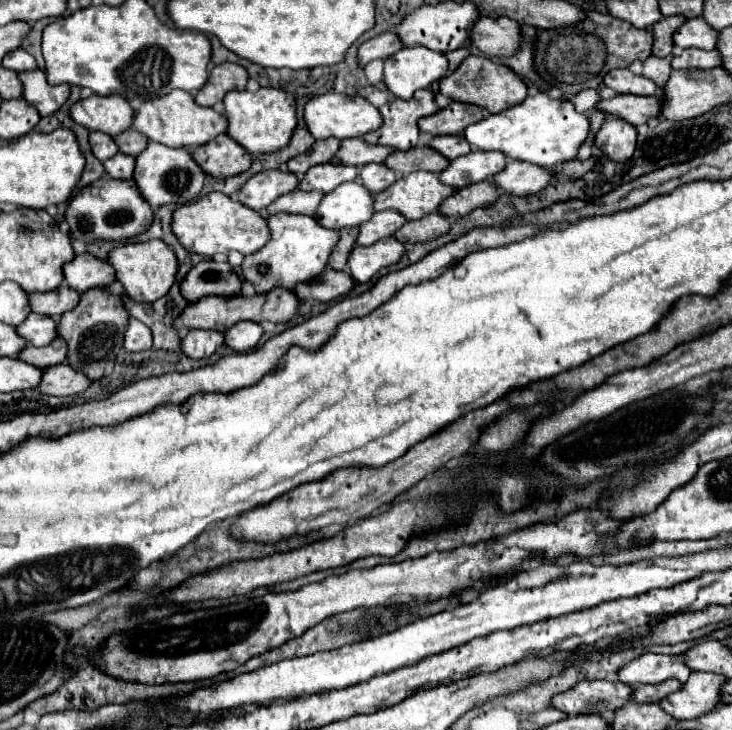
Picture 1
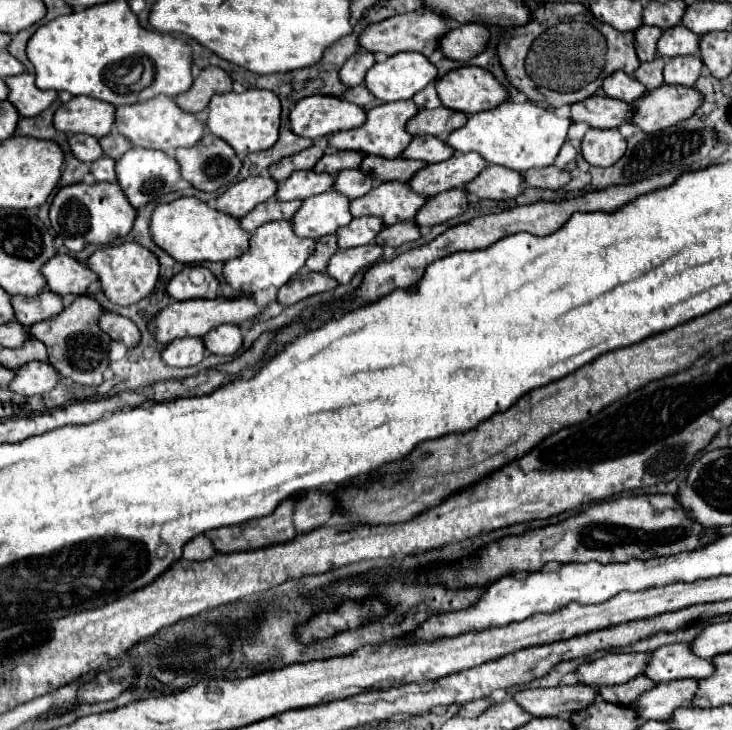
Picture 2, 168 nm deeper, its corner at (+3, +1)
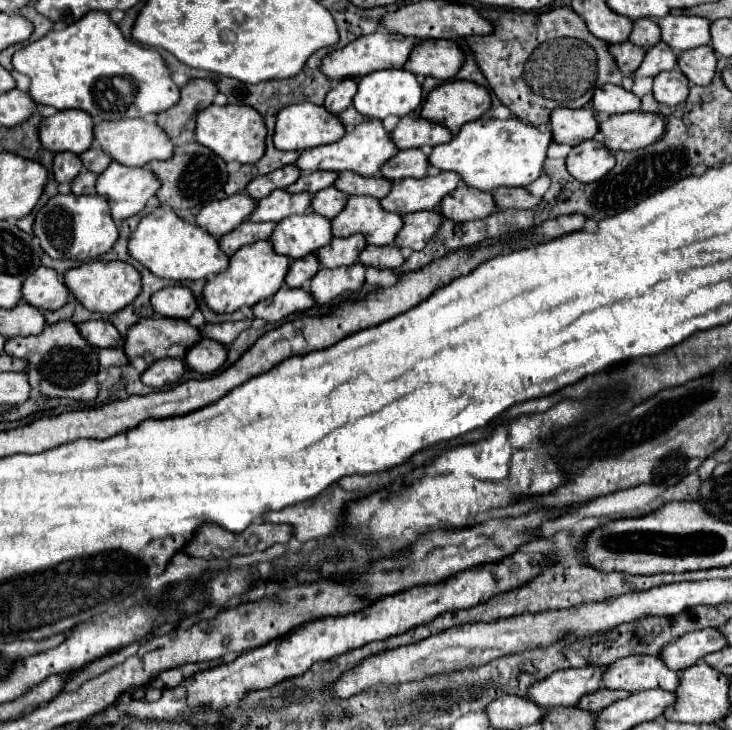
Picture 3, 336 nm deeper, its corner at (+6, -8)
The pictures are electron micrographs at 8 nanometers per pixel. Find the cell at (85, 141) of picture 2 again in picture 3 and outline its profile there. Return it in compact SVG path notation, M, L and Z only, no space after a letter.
M59 152L53 158L53 178L57 184L71 182L81 172L81 160L77 154L71 152Z

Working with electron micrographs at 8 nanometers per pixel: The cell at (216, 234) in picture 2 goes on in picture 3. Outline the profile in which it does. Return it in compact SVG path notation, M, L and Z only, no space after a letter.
M155 208L151 214L143 216L137 224L135 232L129 238L129 254L141 262L149 272L157 278L173 280L173 282L187 282L187 280L207 280L223 272L229 264L229 258L223 256L217 238L207 236L203 228L181 220L169 208Z

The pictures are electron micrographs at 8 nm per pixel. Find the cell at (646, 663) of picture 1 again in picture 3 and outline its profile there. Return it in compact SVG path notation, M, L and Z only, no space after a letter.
M569 668L569 670L557 670L545 680L539 680L527 690L527 698L533 700L537 706L549 710L555 706L575 706L577 700L589 692L595 692L601 688L601 672L605 668Z

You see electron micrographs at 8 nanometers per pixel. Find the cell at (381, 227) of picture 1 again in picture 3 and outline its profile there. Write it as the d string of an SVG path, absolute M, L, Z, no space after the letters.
M349 236L349 238L335 238L327 246L319 248L317 260L323 268L339 268L339 266L351 266L357 262L359 252L365 248L363 236Z

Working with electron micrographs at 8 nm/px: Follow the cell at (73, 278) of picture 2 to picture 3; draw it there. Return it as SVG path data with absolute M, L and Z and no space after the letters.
M37 268L21 288L21 300L39 310L59 310L67 304L69 290L65 288L61 276L51 268Z

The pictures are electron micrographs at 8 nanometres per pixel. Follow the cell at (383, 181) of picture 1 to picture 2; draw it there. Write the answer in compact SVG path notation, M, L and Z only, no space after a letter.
M344 169L338 173L334 189L340 191L342 195L348 195L348 199L356 199L372 191L374 187L374 177L364 173L362 169Z

